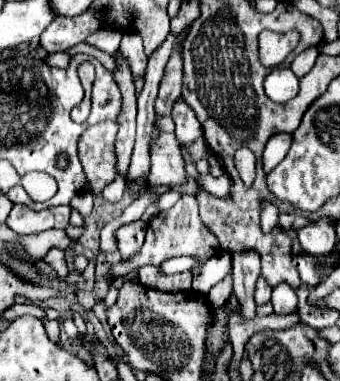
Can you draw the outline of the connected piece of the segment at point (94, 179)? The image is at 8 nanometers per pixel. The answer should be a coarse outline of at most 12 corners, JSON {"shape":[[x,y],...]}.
{"shape":[[118,123],[88,127],[78,157],[94,193],[116,177]]}

